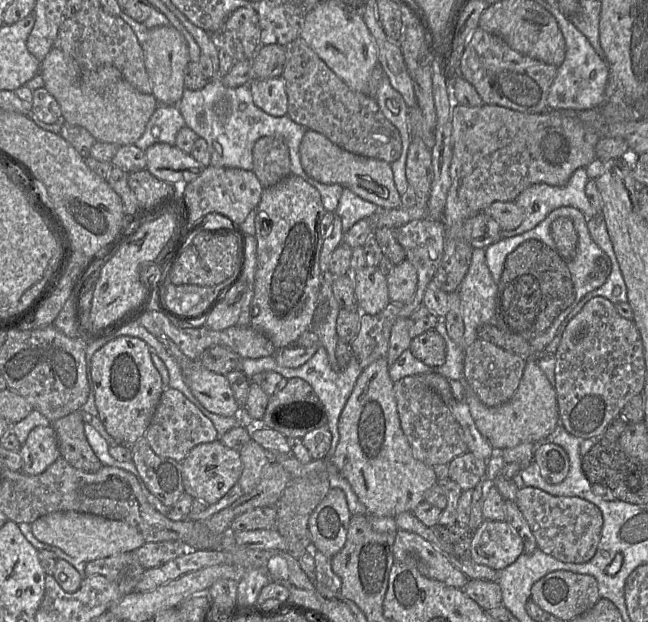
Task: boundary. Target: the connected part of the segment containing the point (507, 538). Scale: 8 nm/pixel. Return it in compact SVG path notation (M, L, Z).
M484 520L472 532L471 561L501 571L523 553L523 540L506 521Z

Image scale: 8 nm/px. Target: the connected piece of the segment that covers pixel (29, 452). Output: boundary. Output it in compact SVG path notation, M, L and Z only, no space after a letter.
M52 425L33 428L20 448L21 471L38 475L60 457L57 438Z

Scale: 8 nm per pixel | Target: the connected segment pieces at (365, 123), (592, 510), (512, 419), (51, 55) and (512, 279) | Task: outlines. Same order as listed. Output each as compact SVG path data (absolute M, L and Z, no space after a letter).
M298 37L285 47L286 61L281 77L288 97L287 115L294 122L323 134L340 148L356 155L388 163L400 157L400 133L384 116L375 97L347 86L303 39Z
M519 488L516 503L544 553L566 563L585 563L593 558L600 542L603 517L601 510L580 497L554 496L539 488Z
M537 358L526 359L526 361L517 391L509 401L499 406L486 406L480 401L464 378L455 380L462 382L465 388L465 401L469 405L475 425L494 450L504 450L522 443L539 444L549 442L547 439L560 425L554 386L540 369Z
M52 47L40 64L39 73L44 88L56 99L62 119L87 129L97 141L119 146L134 144L144 133L145 127L159 105L153 94L143 94L123 77L106 88L91 88L83 81L78 65L59 48Z
M534 239L523 242L507 256L501 278L496 285L497 306L488 324L526 341L543 334L573 304L576 296L566 261L556 249Z

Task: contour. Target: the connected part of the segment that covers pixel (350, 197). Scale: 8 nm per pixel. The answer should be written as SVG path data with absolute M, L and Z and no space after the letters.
M344 188L334 213L340 217L342 231L345 233L359 220L373 217L379 209L376 204L362 199L349 188Z

